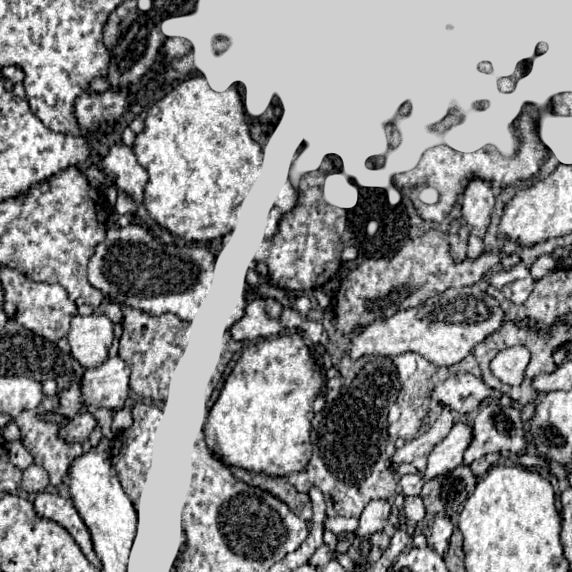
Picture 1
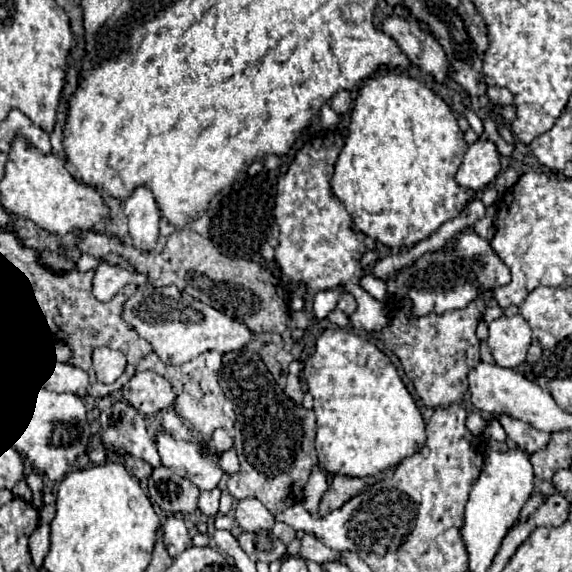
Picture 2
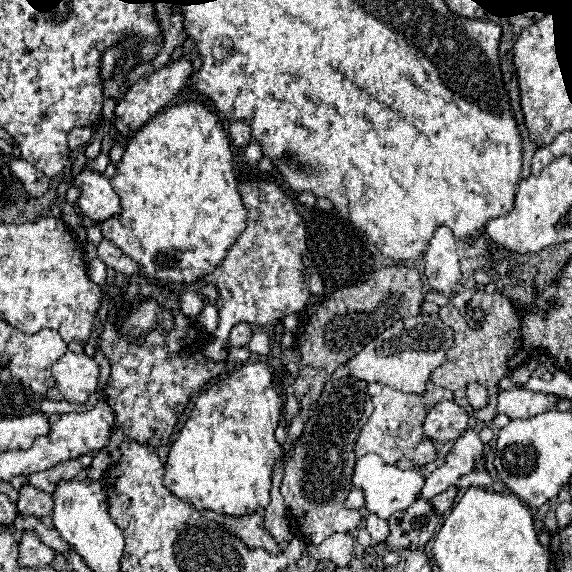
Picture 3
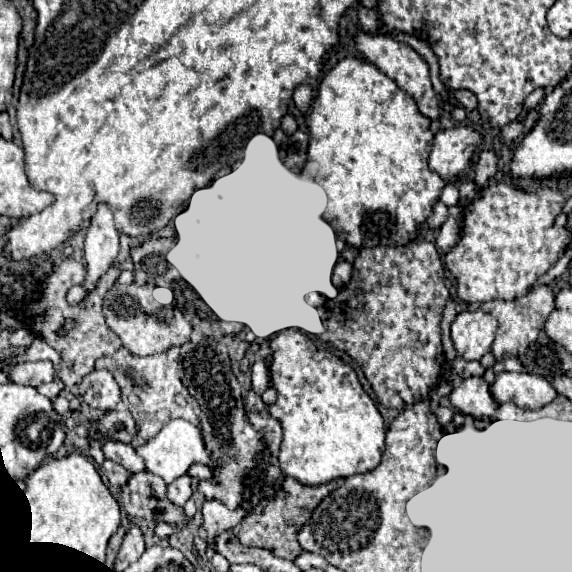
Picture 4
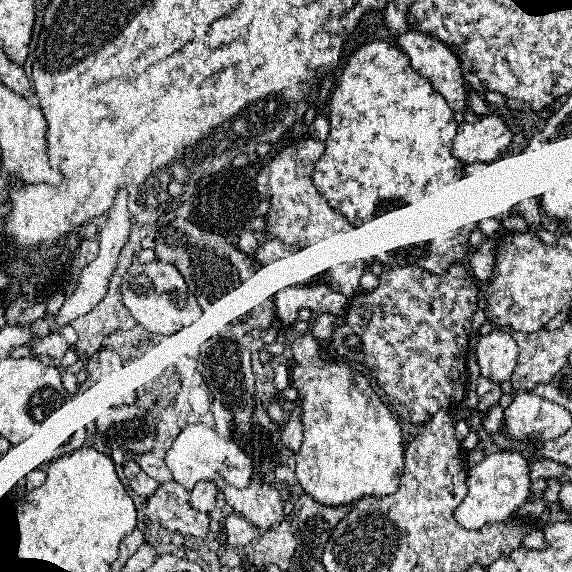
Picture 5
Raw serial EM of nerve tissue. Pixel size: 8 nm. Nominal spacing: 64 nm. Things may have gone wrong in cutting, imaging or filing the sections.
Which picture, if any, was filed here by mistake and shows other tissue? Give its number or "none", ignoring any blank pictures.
none

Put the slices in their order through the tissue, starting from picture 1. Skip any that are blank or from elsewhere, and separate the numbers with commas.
1, 2, 3, 4, 5

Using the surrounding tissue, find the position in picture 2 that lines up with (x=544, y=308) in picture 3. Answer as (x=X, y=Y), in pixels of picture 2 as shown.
(x=40, y=281)

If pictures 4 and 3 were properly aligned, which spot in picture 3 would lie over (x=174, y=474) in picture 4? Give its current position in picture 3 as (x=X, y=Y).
(x=377, y=506)

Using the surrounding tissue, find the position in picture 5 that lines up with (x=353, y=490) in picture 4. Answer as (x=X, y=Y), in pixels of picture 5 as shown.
(x=370, y=508)

